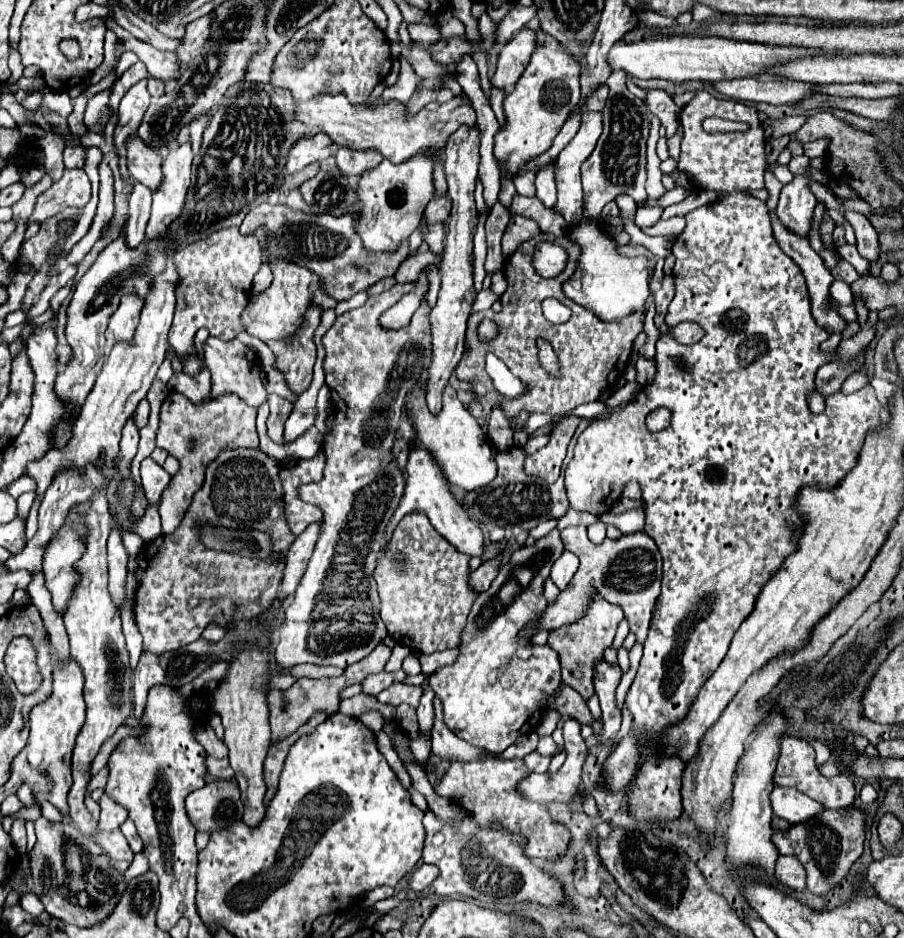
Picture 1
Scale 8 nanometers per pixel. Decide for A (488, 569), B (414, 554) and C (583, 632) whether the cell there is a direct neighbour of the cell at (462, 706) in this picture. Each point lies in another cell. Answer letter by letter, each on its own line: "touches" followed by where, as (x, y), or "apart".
A: touches (492, 580)
B: touches (466, 619)
C: touches (558, 659)

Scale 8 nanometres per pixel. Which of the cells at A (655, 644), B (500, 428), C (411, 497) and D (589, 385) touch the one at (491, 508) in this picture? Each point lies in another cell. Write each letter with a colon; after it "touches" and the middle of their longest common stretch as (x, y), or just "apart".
A: touches (570, 461)
B: touches (504, 450)
C: touches (471, 517)
D: touches (561, 463)

